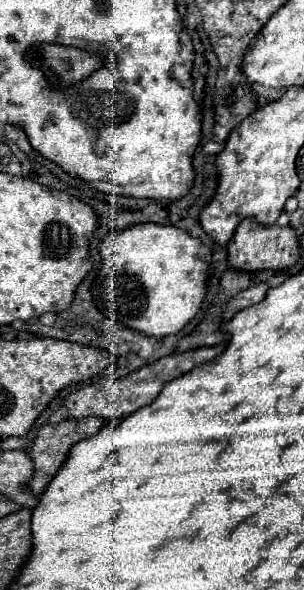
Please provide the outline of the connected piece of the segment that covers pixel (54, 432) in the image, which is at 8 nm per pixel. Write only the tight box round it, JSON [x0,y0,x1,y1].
[28,417,106,497]

